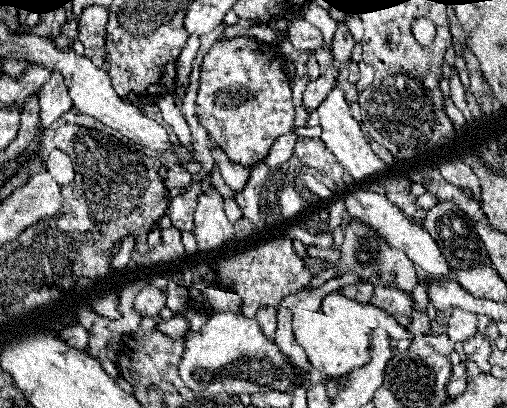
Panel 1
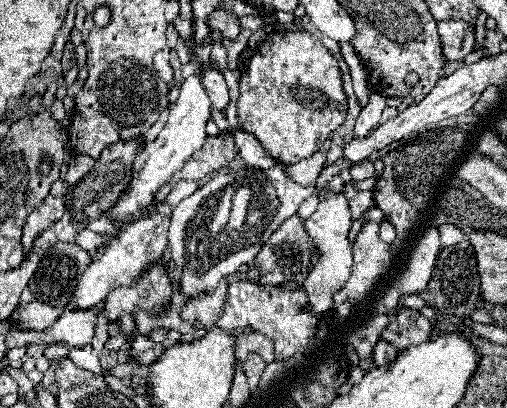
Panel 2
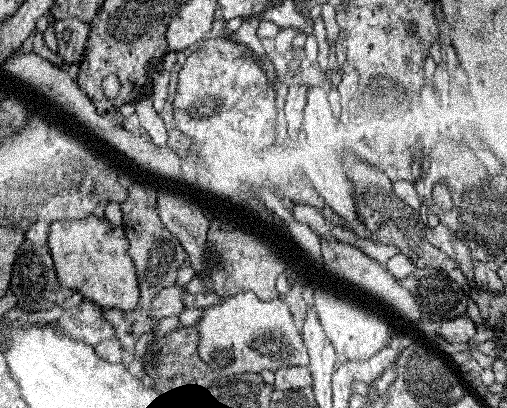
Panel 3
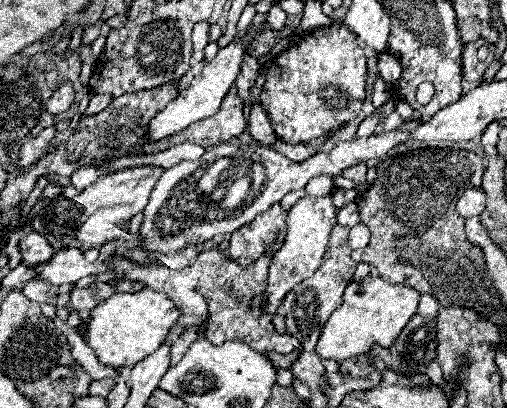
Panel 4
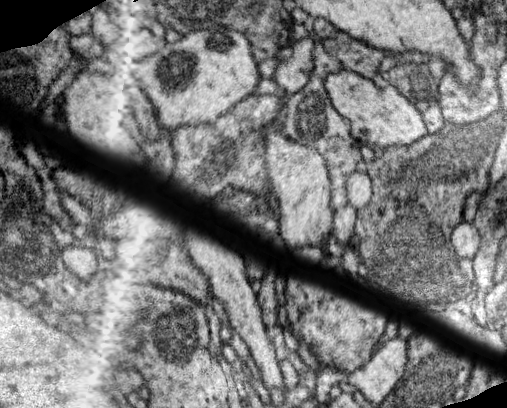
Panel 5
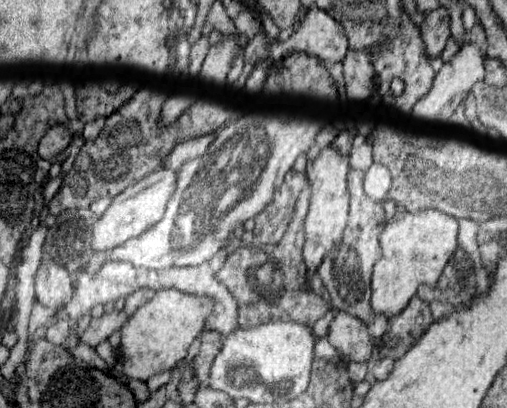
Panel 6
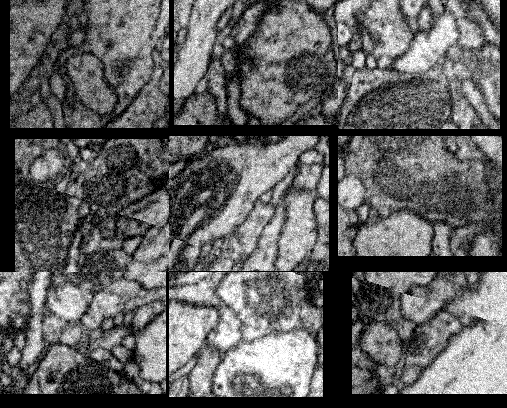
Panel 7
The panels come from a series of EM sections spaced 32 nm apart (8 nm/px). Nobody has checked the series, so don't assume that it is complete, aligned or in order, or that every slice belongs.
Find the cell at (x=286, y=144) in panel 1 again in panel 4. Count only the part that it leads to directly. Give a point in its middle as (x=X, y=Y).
(x=259, y=125)

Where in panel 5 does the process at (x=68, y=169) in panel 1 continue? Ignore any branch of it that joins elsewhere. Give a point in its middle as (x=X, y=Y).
(x=466, y=237)

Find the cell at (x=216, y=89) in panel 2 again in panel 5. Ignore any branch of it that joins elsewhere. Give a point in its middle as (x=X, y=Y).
(x=267, y=295)

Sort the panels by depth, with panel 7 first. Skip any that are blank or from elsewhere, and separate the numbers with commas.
7, 6, 5, 4, 3, 2, 1

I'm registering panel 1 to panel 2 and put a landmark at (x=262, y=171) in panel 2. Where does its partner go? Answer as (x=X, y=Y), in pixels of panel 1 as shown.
(x=272, y=169)

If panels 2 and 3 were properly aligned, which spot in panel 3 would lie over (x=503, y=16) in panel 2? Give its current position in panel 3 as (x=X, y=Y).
(x=27, y=14)

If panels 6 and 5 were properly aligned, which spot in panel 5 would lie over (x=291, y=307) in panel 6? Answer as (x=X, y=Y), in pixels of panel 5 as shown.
(x=241, y=120)

